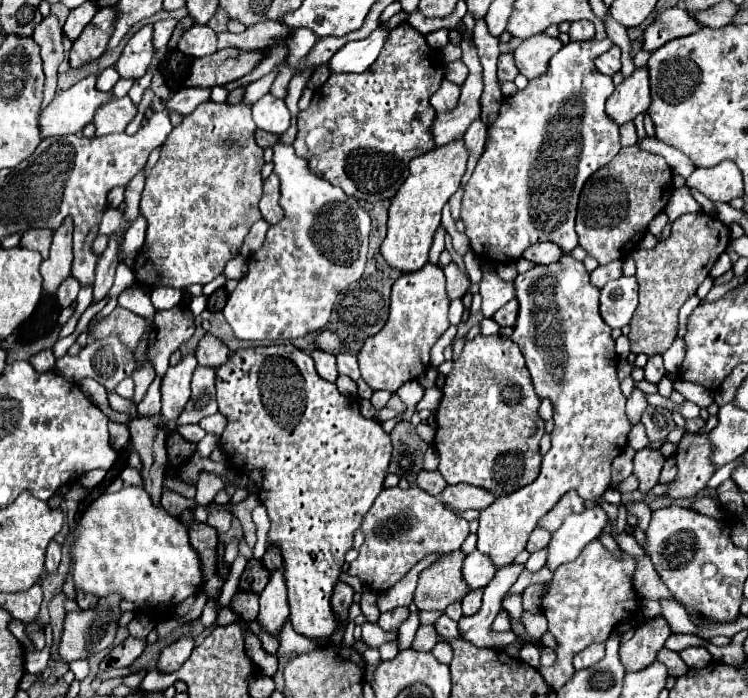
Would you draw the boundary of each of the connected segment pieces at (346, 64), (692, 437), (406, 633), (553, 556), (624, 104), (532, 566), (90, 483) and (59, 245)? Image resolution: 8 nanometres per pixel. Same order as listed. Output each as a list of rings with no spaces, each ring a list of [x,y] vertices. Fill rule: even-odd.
[[[386,26],[376,28],[368,38],[346,42],[328,62],[332,72],[364,72],[374,64],[378,54],[384,48],[384,42],[388,40],[390,30]]]
[[[684,434],[676,450],[678,476],[670,484],[668,496],[676,498],[696,498],[696,494],[706,488],[714,466],[710,464],[710,442],[708,434]]]
[[[410,614],[408,620],[400,626],[398,630],[398,650],[404,650],[404,648],[410,648],[412,640],[414,640],[414,634],[418,630],[420,622],[418,622],[418,614]]]
[[[600,506],[586,508],[580,514],[568,516],[564,524],[552,534],[552,540],[548,544],[550,570],[556,570],[564,562],[572,562],[588,542],[598,538],[606,522],[608,522],[608,516]]]
[[[636,68],[636,72],[626,78],[606,102],[606,114],[618,124],[632,122],[638,114],[646,112],[650,106],[650,84],[648,70]]]
[[[544,548],[544,550],[538,550],[538,552],[530,554],[530,558],[528,558],[528,562],[526,562],[530,572],[538,572],[538,570],[546,564],[546,552],[548,552],[548,548]]]
[[[92,470],[92,472],[86,472],[86,474],[80,478],[80,484],[82,484],[84,488],[94,488],[94,486],[98,486],[98,484],[104,480],[104,476],[106,476],[104,470]]]
[[[66,218],[64,224],[54,232],[50,256],[42,262],[42,288],[48,294],[56,294],[58,286],[70,276],[72,266],[72,220]]]

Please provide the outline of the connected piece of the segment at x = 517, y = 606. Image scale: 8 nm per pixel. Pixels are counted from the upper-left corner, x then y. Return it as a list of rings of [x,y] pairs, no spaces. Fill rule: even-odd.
[[[506,594],[506,600],[502,600],[502,606],[504,610],[514,618],[514,620],[520,620],[524,608],[522,608],[522,596],[520,594]]]

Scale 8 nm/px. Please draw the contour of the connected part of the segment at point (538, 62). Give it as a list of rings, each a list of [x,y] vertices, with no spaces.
[[[536,34],[524,40],[516,52],[516,66],[520,74],[524,74],[528,80],[538,78],[546,72],[550,58],[562,48],[562,42],[558,38],[550,38],[546,34]]]

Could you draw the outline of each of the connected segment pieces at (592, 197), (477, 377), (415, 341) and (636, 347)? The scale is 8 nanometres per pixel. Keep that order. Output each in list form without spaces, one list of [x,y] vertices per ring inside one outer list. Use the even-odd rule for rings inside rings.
[[[638,146],[622,148],[582,188],[576,216],[580,246],[600,264],[622,260],[640,244],[648,222],[666,208],[672,186],[672,170],[662,156],[644,152]]]
[[[476,336],[468,340],[462,348],[460,358],[454,362],[452,372],[446,376],[442,388],[442,402],[436,410],[436,436],[434,448],[440,456],[438,472],[448,484],[472,484],[480,486],[494,496],[510,494],[526,484],[530,484],[540,472],[540,438],[544,434],[544,422],[538,416],[540,398],[534,392],[530,374],[524,366],[524,356],[520,348],[510,338],[500,336]]]
[[[426,264],[418,272],[402,274],[392,286],[390,316],[386,326],[368,338],[358,354],[362,380],[372,390],[396,392],[404,382],[416,380],[430,364],[430,348],[450,326],[450,298],[446,294],[446,278],[440,266]]]
[[[702,212],[684,214],[674,220],[668,238],[660,238],[652,250],[638,250],[632,254],[636,260],[636,280],[640,284],[640,302],[630,320],[628,340],[634,354],[664,354],[676,336],[678,310],[680,306],[696,294],[698,286],[708,276],[708,270],[726,250],[730,240],[730,230],[714,216]]]

